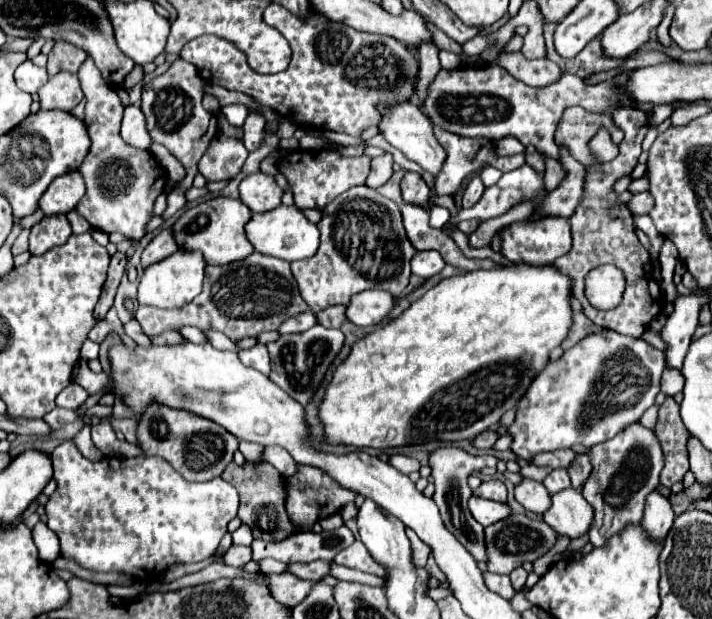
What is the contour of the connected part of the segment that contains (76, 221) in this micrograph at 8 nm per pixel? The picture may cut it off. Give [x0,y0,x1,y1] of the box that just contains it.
[66,210,92,234]

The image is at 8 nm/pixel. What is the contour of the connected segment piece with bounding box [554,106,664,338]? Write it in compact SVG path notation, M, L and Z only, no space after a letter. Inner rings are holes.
M618 106L616 110L612 110L612 120L614 124L624 130L624 140L620 144L620 154L612 160L612 162L604 162L604 164L590 164L584 166L586 168L586 176L584 176L584 198L582 202L576 206L570 224L572 224L572 250L564 256L560 256L554 266L568 272L574 278L574 296L582 302L584 306L584 314L598 326L604 326L608 330L614 330L618 334L626 334L632 338L640 338L650 322L664 310L664 296L662 292L654 292L656 290L656 280L652 280L652 266L650 266L650 254L648 250L640 244L638 236L634 234L634 220L632 220L632 212L628 210L626 202L618 200L618 194L614 192L614 184L622 178L628 176L636 162L638 156L642 154L642 140L646 136L648 130L648 112L634 108L634 106ZM602 264L614 264L616 268L620 268L624 272L626 278L626 290L622 296L622 302L612 308L612 310L598 310L594 306L590 306L588 298L584 296L584 278L590 270L594 270L596 266Z

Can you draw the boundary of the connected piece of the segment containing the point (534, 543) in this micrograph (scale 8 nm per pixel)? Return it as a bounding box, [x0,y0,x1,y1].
[484,514,556,574]

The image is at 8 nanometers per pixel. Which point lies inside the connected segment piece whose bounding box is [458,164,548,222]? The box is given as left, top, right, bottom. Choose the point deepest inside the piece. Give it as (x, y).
(524, 184)

